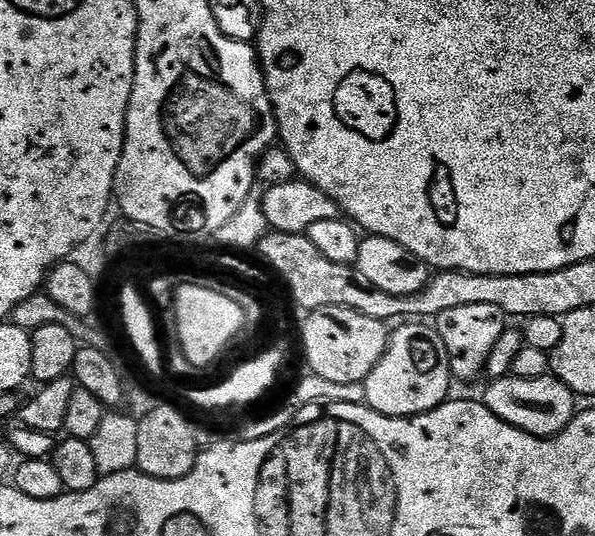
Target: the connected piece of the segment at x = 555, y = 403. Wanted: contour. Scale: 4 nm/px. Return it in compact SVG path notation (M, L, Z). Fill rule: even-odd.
M549 374L542 378L518 378L514 375L503 376L501 380L491 381L482 395L482 402L502 422L514 426L531 436L556 436L568 427L578 411L577 397L555 376Z

